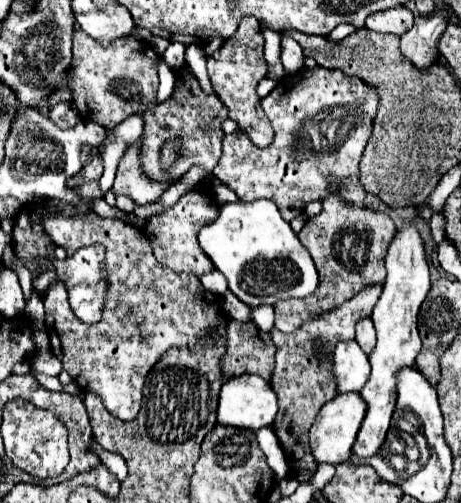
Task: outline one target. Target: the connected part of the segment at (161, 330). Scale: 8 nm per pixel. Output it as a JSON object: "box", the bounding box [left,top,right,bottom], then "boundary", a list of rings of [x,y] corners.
{"box":[43,214,223,420],"boundary":[[[45,214],[45,230],[49,230],[55,246],[67,250],[67,256],[73,256],[73,252],[83,246],[105,246],[105,278],[109,280],[109,290],[105,292],[101,320],[97,324],[81,322],[69,306],[67,288],[63,286],[63,282],[53,282],[47,290],[47,296],[43,298],[45,326],[51,336],[51,352],[63,362],[63,370],[71,374],[79,388],[97,394],[115,418],[133,420],[141,408],[141,388],[145,376],[155,366],[155,362],[159,362],[159,358],[165,356],[169,348],[195,348],[203,338],[213,342],[219,334],[217,320],[223,316],[223,310],[219,302],[215,302],[205,292],[195,274],[173,274],[161,270],[147,236],[139,228],[133,228],[115,218],[101,218],[97,214],[89,214],[89,218],[65,218],[61,214]]]}

